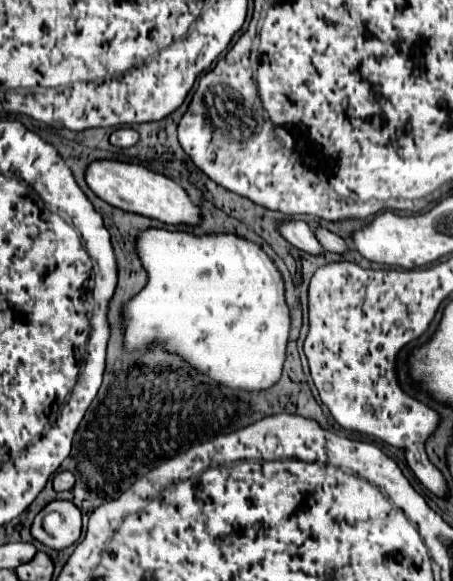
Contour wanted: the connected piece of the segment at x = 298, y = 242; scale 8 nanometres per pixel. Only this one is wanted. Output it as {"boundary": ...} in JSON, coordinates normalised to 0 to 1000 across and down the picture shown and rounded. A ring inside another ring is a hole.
{"boundary":[[[625,382],[616,386],[616,396],[625,403],[625,410],[634,410],[651,427],[687,437],[687,441],[713,441],[717,430],[709,423],[709,417],[700,413],[691,392],[678,382]]]}

